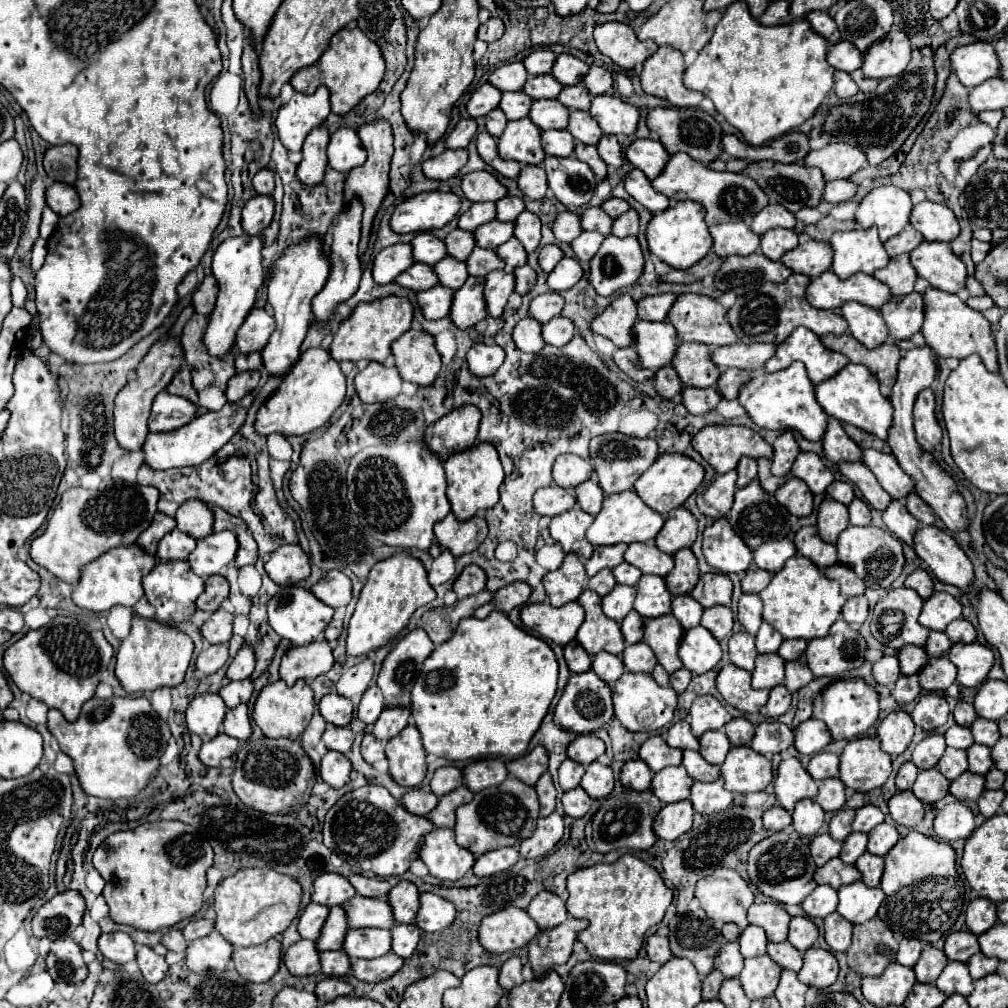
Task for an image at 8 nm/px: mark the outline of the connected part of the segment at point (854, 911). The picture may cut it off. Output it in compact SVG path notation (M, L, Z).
M855 881L839 889L837 913L841 913L853 925L865 923L877 915L877 909L883 899L885 899L885 893L879 887L871 889L865 883Z

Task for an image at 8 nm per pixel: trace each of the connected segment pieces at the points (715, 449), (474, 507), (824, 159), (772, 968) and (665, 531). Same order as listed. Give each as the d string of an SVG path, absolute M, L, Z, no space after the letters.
M707 425L693 437L693 449L717 471L727 473L741 457L771 457L773 447L749 427Z
M481 443L479 447L471 447L467 451L455 453L445 461L443 467L447 475L447 499L451 503L451 513L459 521L467 521L475 515L481 515L499 501L499 487L503 483L503 467L493 445Z
M829 143L817 151L809 151L805 157L807 167L819 167L825 181L847 179L857 169L867 165L867 157L861 149L845 143Z
M761 955L761 957L745 959L745 967L743 967L739 979L741 979L741 985L745 983L743 985L745 995L751 1001L755 1001L755 999L765 999L765 997L773 995L773 991L779 983L779 975L781 975L781 967L767 955Z
M677 507L665 517L665 525L657 535L657 547L669 555L691 547L697 537L697 519L685 507Z

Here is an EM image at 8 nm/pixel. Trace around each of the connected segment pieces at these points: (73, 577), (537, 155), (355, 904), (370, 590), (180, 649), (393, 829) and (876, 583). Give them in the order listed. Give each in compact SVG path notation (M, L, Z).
M119 481L103 483L95 491L71 487L63 493L59 505L55 507L45 533L31 541L31 559L51 571L57 579L75 585L81 577L83 565L113 547L131 545L137 541L139 533L149 527L157 511L157 501L159 491L155 487L125 485Z
M529 117L507 121L507 127L497 143L497 151L501 159L541 165L545 159L545 151L541 147L541 129Z
M355 895L353 899L345 901L341 907L345 909L349 929L359 929L359 927L391 929L395 925L391 907L383 899L369 899L363 895Z
M397 553L385 561L373 565L367 583L361 589L355 613L347 629L347 655L367 655L389 645L409 623L411 615L435 599L435 591L427 581L423 563L407 553Z
M135 615L131 633L125 641L121 641L121 647L117 651L115 677L127 693L145 693L155 691L157 687L177 687L185 679L191 655L193 641L189 639L189 635L169 625L165 627L155 619L143 619Z
M367 785L361 789L355 789L351 793L345 793L325 815L325 825L323 825L323 843L337 853L345 863L351 867L359 867L363 873L375 875L375 877L401 877L407 869L409 863L419 857L421 843L425 835L433 829L433 823L425 817L411 815L401 801L397 801L385 787L379 785Z
M867 525L867 527L847 527L837 539L839 561L851 567L869 589L889 589L893 581L901 575L905 565L905 555L901 543L885 529Z

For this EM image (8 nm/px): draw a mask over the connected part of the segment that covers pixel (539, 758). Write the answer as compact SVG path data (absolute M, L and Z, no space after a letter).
M537 745L533 751L529 751L527 755L513 759L507 763L507 771L521 779L527 785L535 785L537 779L547 771L547 751L545 747Z

